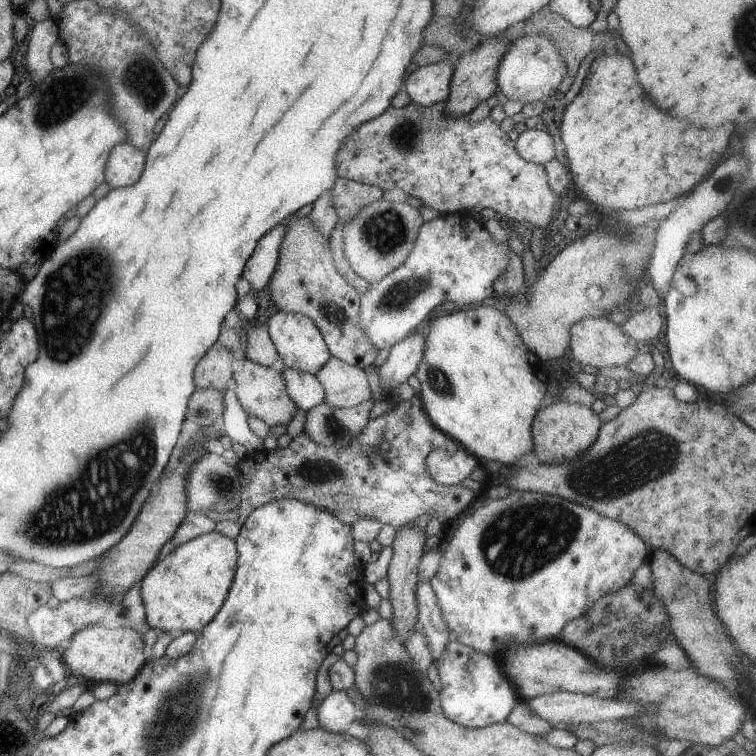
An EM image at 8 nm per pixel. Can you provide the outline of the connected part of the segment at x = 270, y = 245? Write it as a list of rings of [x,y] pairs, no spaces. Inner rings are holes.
[[[285,222],[280,226],[272,228],[262,240],[258,240],[254,254],[248,258],[244,266],[244,278],[248,280],[251,286],[252,294],[256,294],[269,284],[269,280],[278,264],[279,246],[282,237],[285,235]]]

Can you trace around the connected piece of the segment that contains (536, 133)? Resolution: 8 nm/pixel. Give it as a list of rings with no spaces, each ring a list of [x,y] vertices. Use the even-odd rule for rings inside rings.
[[[526,129],[515,140],[518,154],[525,160],[539,165],[554,157],[554,140],[546,130]]]

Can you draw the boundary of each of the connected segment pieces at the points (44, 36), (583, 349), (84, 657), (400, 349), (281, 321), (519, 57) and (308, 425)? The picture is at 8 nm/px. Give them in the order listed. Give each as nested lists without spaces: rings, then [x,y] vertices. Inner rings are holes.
[[[52,17],[31,24],[29,47],[27,48],[27,68],[32,86],[42,84],[52,72],[50,49],[60,38],[59,28]]]
[[[588,317],[579,320],[570,329],[569,350],[580,364],[595,366],[598,369],[606,366],[627,366],[639,354],[638,341],[622,331],[622,326],[602,317]]]
[[[82,625],[71,636],[70,647],[62,650],[62,657],[68,670],[81,674],[88,680],[101,683],[124,684],[130,682],[139,670],[150,660],[148,647],[142,635],[131,628],[109,629],[97,625]]]
[[[426,323],[409,332],[389,349],[386,362],[378,367],[380,386],[385,394],[396,393],[400,384],[414,375],[420,364],[427,337]]]
[[[277,311],[272,314],[267,323],[269,335],[272,337],[279,357],[282,358],[287,368],[315,375],[332,358],[320,329],[311,318],[298,313]]]
[[[533,33],[510,44],[509,52],[502,57],[497,70],[497,86],[509,100],[520,101],[523,105],[535,103],[554,94],[566,71],[560,49],[556,49],[546,37]]]
[[[370,398],[352,408],[335,409],[322,401],[307,410],[303,432],[319,445],[348,448],[366,428],[374,403]]]

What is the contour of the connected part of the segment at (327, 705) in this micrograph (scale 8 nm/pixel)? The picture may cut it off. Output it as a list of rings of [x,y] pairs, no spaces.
[[[333,690],[319,705],[317,718],[324,730],[346,733],[350,724],[359,718],[359,711],[345,690]]]

